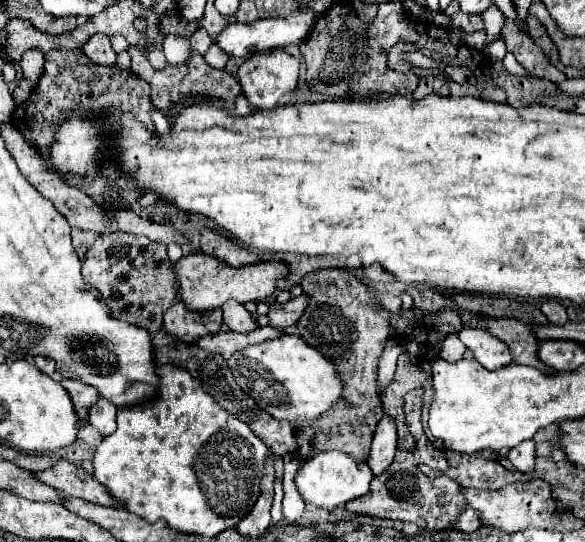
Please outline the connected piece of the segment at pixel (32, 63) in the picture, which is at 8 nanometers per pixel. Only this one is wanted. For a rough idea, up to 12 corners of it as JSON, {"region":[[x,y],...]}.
{"region":[[27,51],[21,71],[27,81],[37,83],[43,75],[43,53]]}

